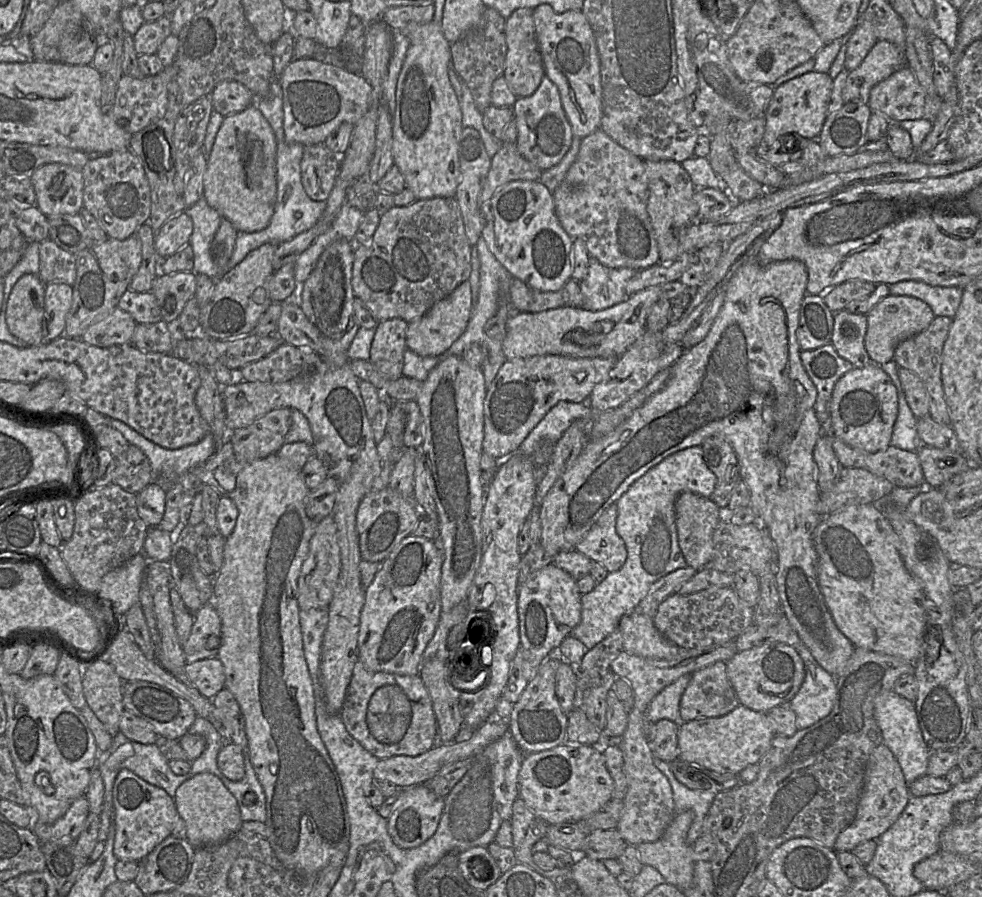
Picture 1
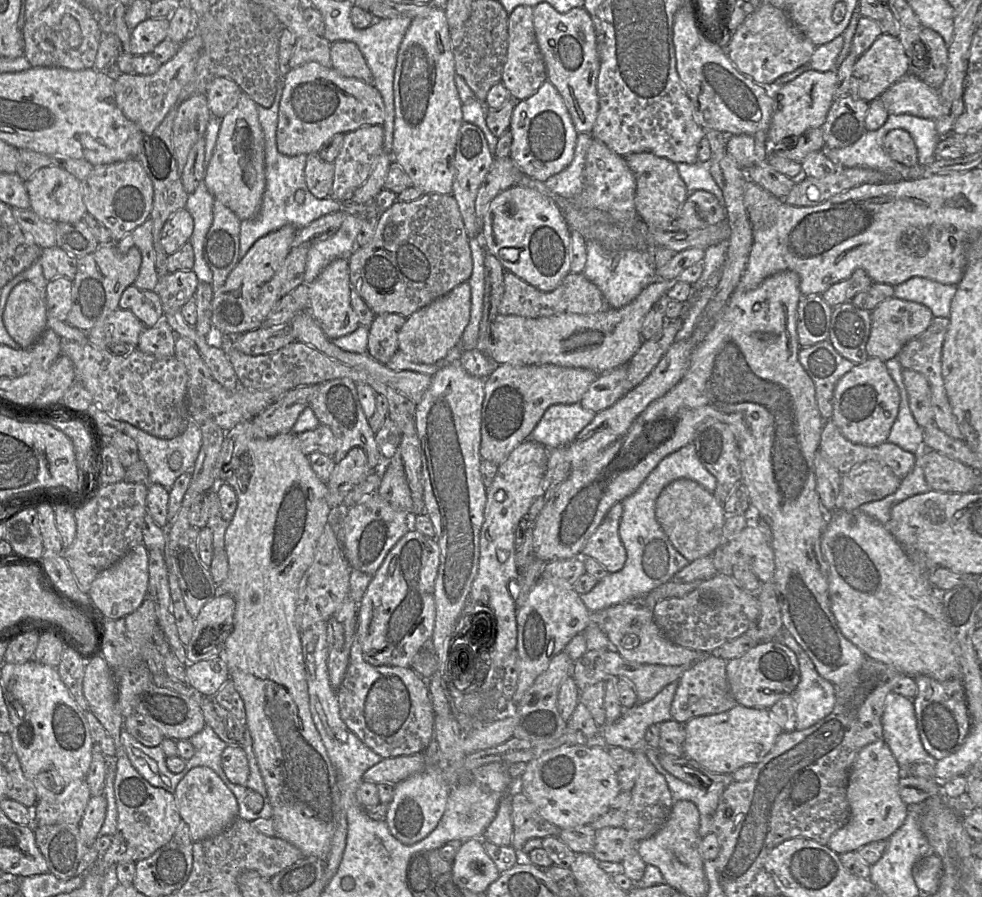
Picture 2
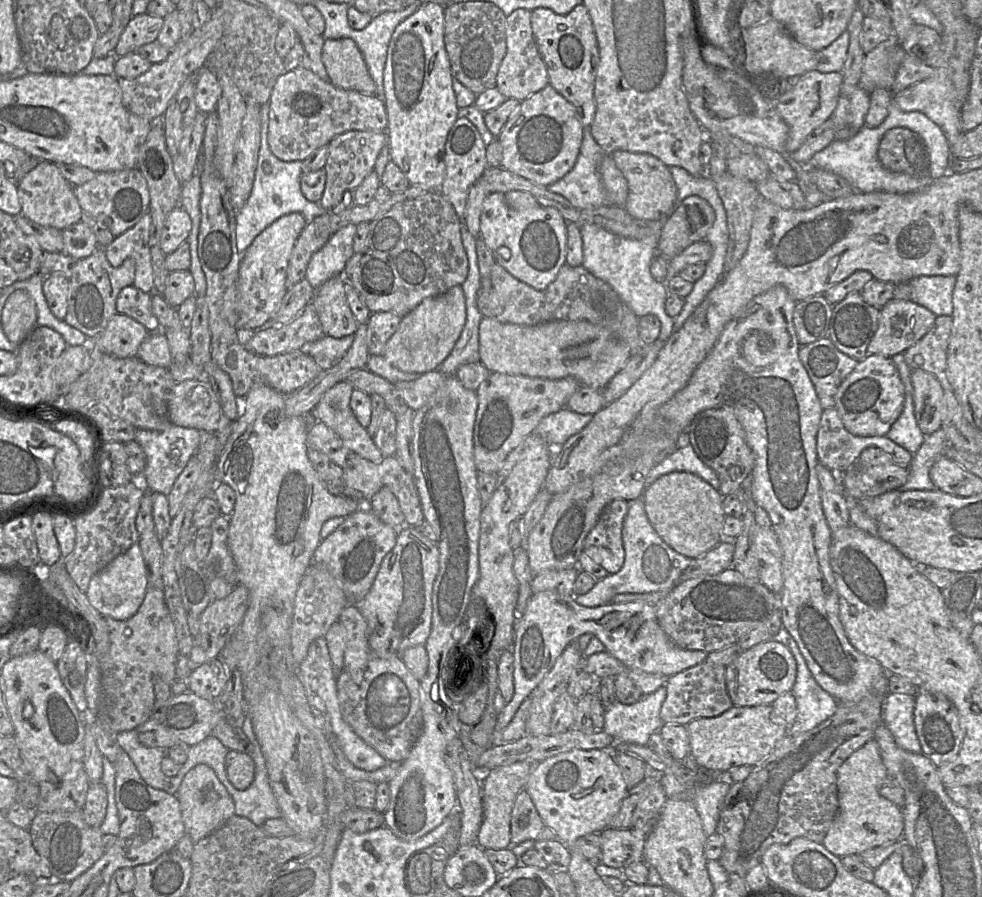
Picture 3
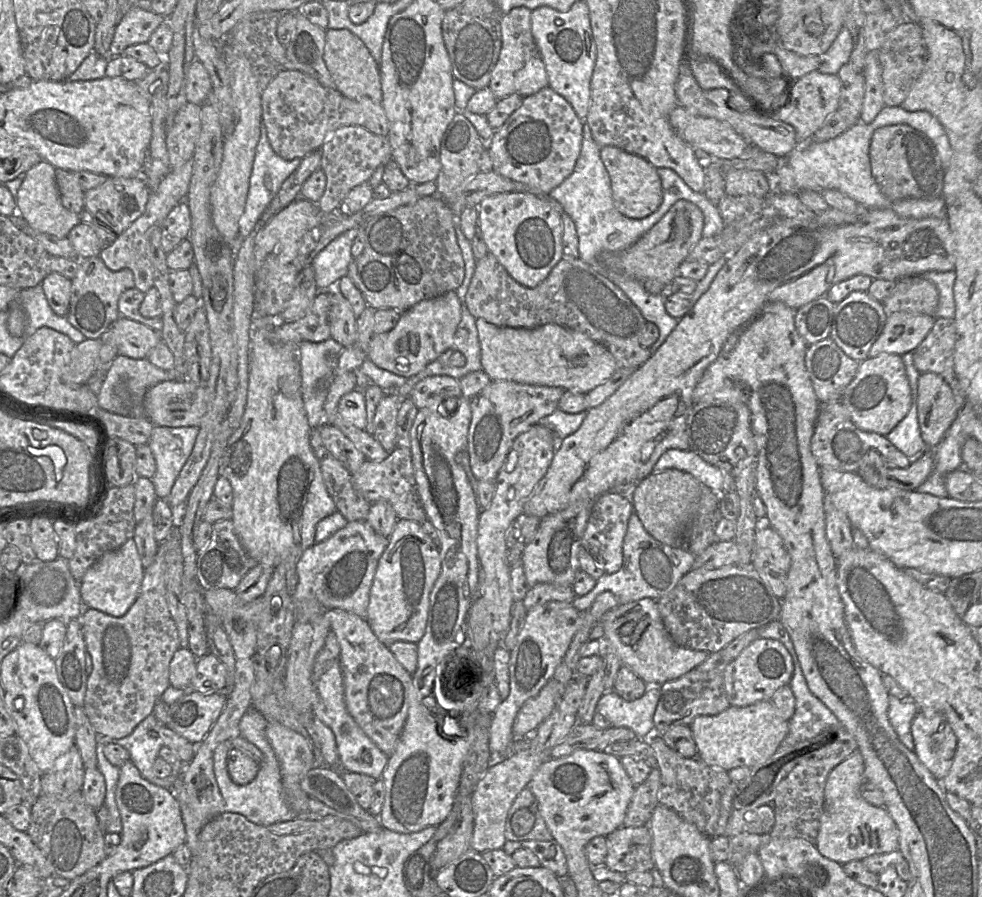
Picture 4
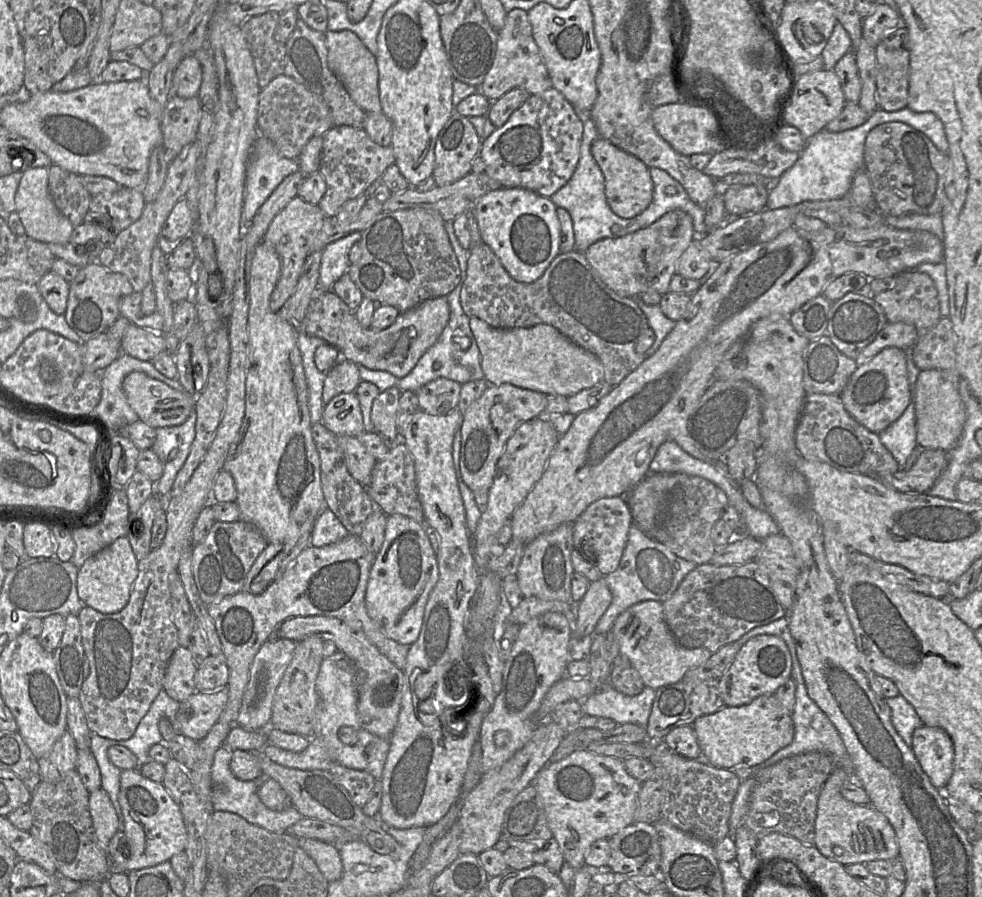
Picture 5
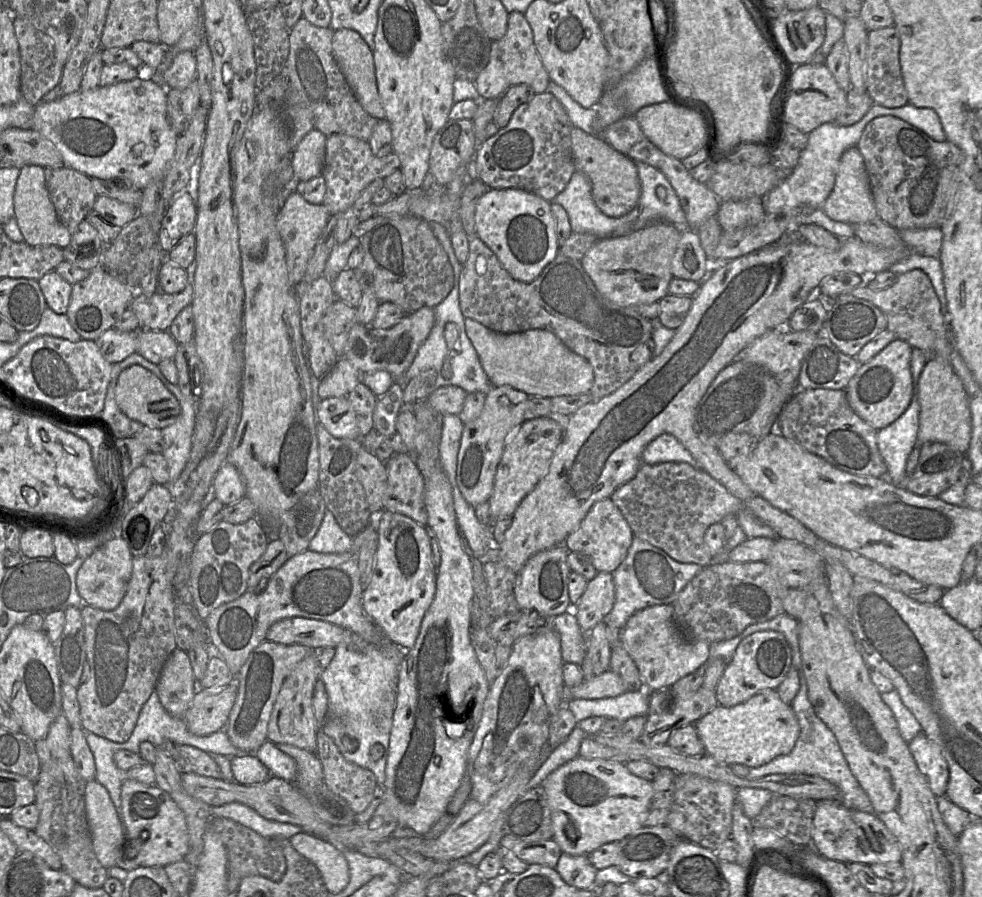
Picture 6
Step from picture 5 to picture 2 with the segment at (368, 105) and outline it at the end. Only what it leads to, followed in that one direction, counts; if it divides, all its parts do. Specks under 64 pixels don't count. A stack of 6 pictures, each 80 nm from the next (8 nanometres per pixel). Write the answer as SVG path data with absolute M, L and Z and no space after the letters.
M349 41L331 43L330 57L332 68L341 76L358 79L373 85L373 75L356 44Z

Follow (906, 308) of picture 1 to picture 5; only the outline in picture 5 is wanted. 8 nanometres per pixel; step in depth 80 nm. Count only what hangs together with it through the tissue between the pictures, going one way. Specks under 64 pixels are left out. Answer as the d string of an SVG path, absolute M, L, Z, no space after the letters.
M887 322L875 339L866 346L857 357L857 365L859 366L868 362L879 352L888 347L910 350L917 342L918 337L917 329L912 324Z

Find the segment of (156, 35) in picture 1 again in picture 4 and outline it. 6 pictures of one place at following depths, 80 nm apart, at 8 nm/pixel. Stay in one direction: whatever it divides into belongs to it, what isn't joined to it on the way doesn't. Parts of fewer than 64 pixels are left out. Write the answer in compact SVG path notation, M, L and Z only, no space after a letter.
M132 5L115 28L109 56L119 56L129 46L147 43L153 32L165 21L165 17L152 10Z

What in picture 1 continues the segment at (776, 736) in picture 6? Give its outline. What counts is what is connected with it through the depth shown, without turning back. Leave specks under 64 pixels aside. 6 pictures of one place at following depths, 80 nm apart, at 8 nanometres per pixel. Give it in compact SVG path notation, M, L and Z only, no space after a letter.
M739 704L724 716L682 723L678 731L679 758L719 774L738 775L747 766L760 762L775 735L767 713L757 712Z

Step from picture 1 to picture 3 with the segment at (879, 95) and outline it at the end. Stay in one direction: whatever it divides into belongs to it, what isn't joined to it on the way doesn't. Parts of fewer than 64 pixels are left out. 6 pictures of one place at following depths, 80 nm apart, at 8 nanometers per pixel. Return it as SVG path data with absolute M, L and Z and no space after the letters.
M941 65L934 76L917 82L892 95L892 104L904 112L918 111L925 114L944 132L950 145L961 135L961 109L965 101L958 99L958 92L948 74L948 65Z

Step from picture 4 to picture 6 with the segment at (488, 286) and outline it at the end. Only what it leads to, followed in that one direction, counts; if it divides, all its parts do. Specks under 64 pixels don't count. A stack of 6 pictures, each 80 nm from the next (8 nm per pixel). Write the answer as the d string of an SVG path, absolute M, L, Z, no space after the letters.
M476 234L468 235L468 242L469 242L469 254L468 254L466 263L463 265L463 269L460 275L460 282L459 282L460 309L465 318L474 319L480 322L481 324L483 324L484 326L486 326L487 328L491 329L492 331L497 333L503 333L503 334L523 332L530 329L545 329L552 332L569 349L586 358L592 365L594 370L594 383L590 390L590 394L593 400L599 400L613 393L615 390L620 388L624 383L626 383L639 369L639 367L637 367L635 363L631 361L630 357L631 357L631 353L640 344L644 343L646 340L652 337L653 324L651 320L643 317L640 313L638 313L636 307L634 306L622 307L604 298L599 293L593 281L584 270L581 261L574 260L566 256L563 256L561 254L558 254L558 256L543 269L541 274L535 280L529 283L524 283L524 282L517 281L510 276L510 274L504 269L504 267L499 262L498 258L492 252L492 250L489 249L489 247L487 247L485 243L483 243Z

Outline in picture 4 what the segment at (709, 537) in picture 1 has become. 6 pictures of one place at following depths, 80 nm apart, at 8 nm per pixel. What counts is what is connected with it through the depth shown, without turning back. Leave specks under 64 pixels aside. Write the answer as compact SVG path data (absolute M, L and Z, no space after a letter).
M666 469L660 473L651 473L639 481L630 500L633 512L653 538L668 546L682 547L685 545L685 531L694 514L707 514L719 509L720 494L713 492L688 472Z

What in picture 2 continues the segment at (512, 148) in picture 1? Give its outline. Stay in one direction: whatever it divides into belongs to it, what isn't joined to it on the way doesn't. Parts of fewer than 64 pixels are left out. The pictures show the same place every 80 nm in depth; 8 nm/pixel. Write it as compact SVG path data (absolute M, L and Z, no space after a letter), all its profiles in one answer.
M510 157L494 158L489 173L479 188L475 211L480 222L490 202L503 191L519 185L525 175Z

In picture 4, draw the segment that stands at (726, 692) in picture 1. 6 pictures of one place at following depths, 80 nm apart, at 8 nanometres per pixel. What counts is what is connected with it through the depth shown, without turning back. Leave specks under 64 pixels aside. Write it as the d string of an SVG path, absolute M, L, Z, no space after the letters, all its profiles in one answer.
M694 668L681 677L661 685L660 698L654 713L654 734L662 735L675 725L688 725L698 716L714 716L726 710L730 704L727 700L723 674L703 672Z

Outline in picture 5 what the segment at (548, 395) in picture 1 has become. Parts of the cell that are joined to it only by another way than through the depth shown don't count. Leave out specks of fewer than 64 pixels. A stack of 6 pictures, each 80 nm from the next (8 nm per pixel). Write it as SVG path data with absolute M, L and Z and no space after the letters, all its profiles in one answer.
M504 383L489 385L464 412L464 420L460 428L460 476L474 493L490 489L498 460L503 454L508 439L519 425L545 416L547 403L546 394Z

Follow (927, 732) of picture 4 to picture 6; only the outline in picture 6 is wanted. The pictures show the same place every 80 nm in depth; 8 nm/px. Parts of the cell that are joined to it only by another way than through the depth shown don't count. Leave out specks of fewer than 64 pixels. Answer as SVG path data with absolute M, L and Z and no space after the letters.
M922 732L908 746L933 794L937 798L944 797L949 781L949 767L940 747Z

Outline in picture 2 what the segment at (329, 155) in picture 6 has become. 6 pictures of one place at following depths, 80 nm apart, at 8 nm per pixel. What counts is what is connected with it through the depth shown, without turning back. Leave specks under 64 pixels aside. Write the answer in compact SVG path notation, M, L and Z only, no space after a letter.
M363 126L344 135L343 146L334 164L334 181L331 196L336 201L360 188L372 173L383 152L382 126Z

